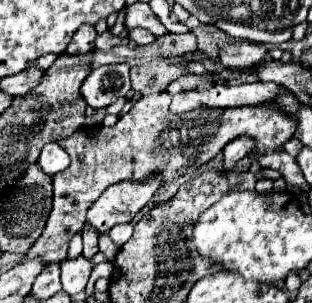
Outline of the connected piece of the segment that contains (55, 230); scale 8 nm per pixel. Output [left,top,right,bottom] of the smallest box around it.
[26,58,296,262]

